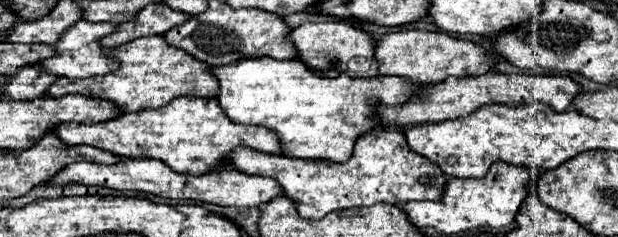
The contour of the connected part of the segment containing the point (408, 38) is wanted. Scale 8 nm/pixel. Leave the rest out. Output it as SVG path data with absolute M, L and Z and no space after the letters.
M399 30L387 36L381 36L375 52L379 60L379 72L391 76L409 78L413 84L435 84L443 82L449 76L479 76L487 74L495 60L487 56L487 52L471 42L453 38L447 32L425 32L425 30Z

